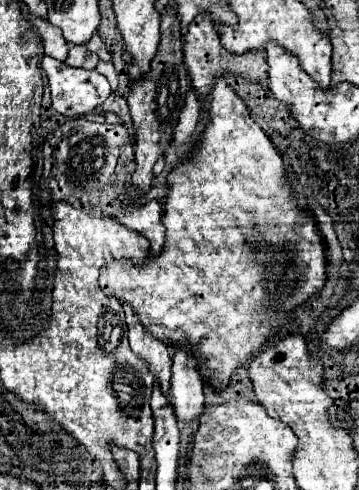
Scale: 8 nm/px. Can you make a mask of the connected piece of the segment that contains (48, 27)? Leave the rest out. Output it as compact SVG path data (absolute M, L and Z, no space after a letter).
M37 18L35 22L35 28L39 30L39 36L41 36L41 42L43 42L43 50L47 56L63 62L67 58L67 52L69 52L69 46L61 34L61 30L57 26L53 26L51 22L47 20L41 20Z

